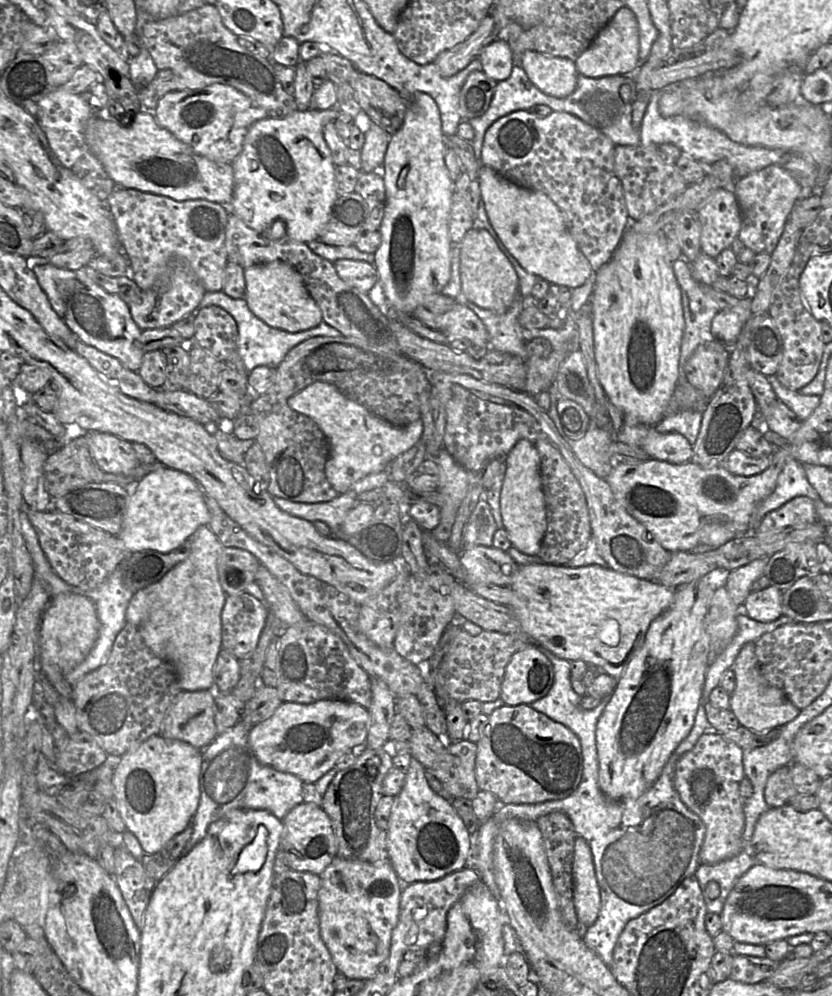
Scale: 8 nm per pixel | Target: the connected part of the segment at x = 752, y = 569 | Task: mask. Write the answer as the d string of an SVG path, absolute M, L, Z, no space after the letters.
M758 558L745 566L729 571L725 587L734 604L742 608L751 592L752 583L764 575L769 558Z

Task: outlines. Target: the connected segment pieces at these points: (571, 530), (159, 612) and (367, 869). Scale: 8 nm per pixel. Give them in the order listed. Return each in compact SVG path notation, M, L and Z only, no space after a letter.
M545 440L534 443L540 456L540 476L545 497L546 531L538 557L548 564L565 565L583 551L591 538L586 498L581 485L560 452Z
M200 526L188 539L191 543L189 556L169 570L159 581L136 591L126 610L126 622L136 626L151 651L169 662L175 669L182 691L214 689L213 667L222 649L221 613L226 593L219 582L217 560L223 548L209 526Z
M335 857L319 875L320 936L337 971L348 979L368 980L389 956L391 936L399 919L400 878L388 859L369 863Z

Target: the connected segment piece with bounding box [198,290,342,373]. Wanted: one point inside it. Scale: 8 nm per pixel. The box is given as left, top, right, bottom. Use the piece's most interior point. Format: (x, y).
(259, 344)

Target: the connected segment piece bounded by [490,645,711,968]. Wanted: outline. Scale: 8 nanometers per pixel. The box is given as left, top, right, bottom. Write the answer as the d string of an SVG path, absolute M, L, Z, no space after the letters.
M538 645L536 648L552 663L554 680L547 695L530 706L565 725L577 735L583 756L582 780L567 798L533 804L500 804L490 818L498 822L511 818L537 821L539 817L557 811L569 817L577 836L583 837L590 845L601 894L598 918L588 927L583 940L585 945L611 968L616 942L626 924L669 898L686 878L695 874L700 865L699 853L705 837L705 825L681 801L674 787L674 775L679 758L691 750L700 736L711 727L705 706L700 704L690 733L671 754L654 784L637 799L612 800L599 787L596 745L597 722L612 694L604 697L599 705L591 710L582 709L582 696L578 695L571 685L571 661L559 658Z

